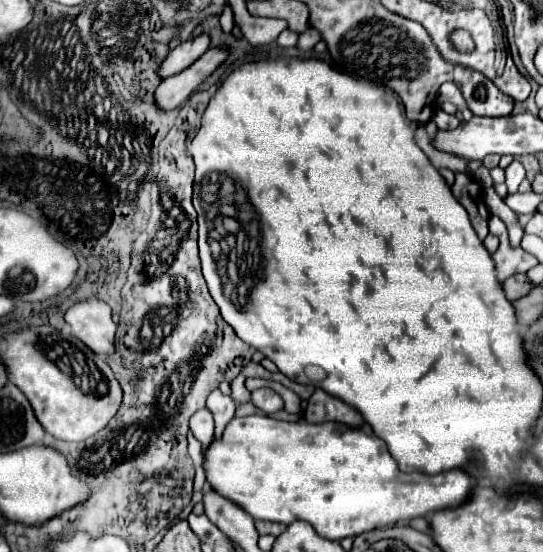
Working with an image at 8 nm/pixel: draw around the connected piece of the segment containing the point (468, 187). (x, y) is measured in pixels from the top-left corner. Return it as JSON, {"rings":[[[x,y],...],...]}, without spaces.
{"rings":[[[456,173],[456,183],[452,185],[452,193],[454,197],[464,205],[464,209],[470,215],[472,227],[476,229],[478,237],[484,239],[488,235],[488,219],[490,219],[490,211],[484,203],[484,191],[478,185],[478,181],[472,175],[466,173]]]}

